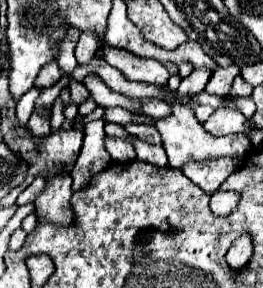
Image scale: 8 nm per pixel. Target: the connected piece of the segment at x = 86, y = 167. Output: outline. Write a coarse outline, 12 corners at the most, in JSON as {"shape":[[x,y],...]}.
{"shape":[[104,122],[84,124],[80,156],[70,172],[72,192],[110,164]]}

